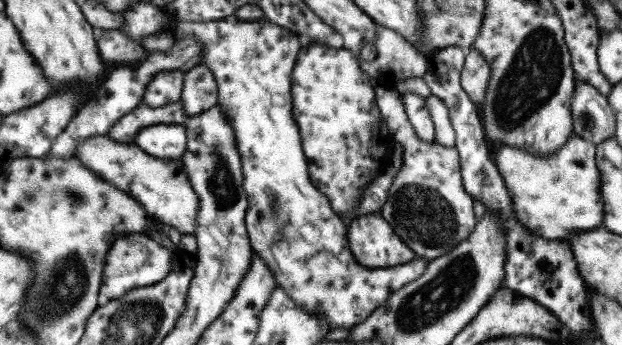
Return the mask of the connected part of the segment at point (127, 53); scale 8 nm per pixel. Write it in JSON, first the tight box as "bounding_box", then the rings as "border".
{"bounding_box":[97,29,149,65],"border":[[[121,29],[98,30],[97,40],[102,57],[117,64],[138,65],[149,57],[149,51],[130,40]]]}

